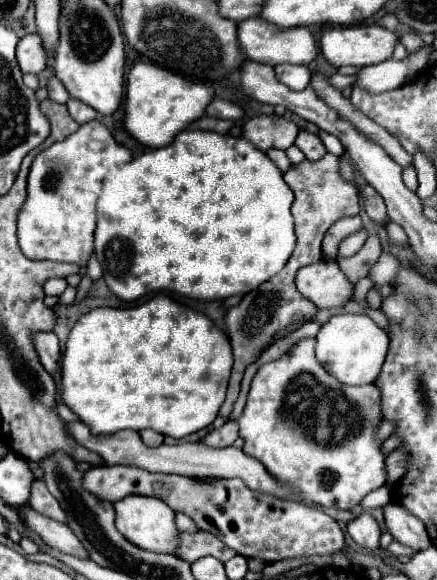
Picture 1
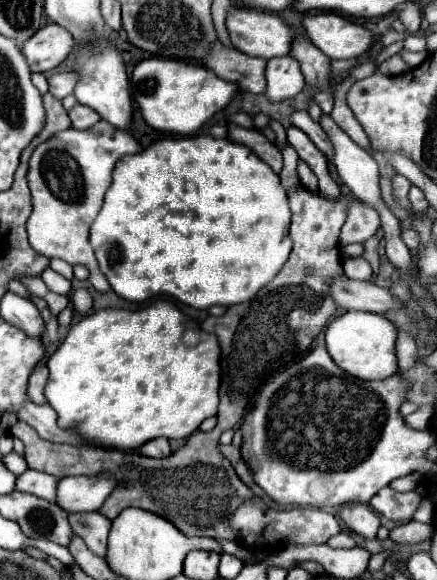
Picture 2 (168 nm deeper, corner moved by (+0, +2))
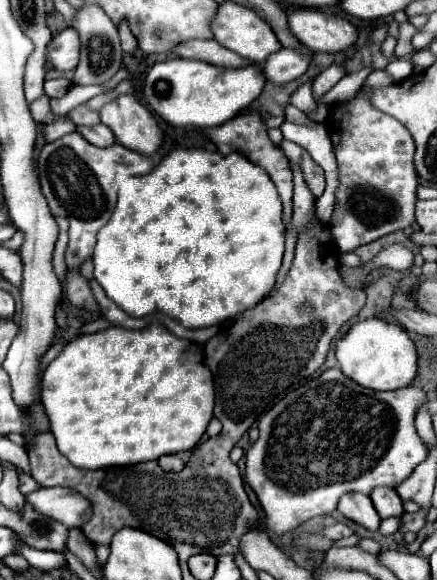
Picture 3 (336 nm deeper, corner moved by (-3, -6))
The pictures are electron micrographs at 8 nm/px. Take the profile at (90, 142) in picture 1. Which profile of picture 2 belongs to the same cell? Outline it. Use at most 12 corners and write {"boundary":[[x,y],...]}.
{"boundary":[[110,122],[68,128],[28,168],[30,246],[90,270],[112,168],[142,148]]}

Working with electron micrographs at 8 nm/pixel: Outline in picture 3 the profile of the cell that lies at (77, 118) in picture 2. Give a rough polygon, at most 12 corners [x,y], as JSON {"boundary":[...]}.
{"boundary":[[105,124],[93,128],[79,126],[81,134],[93,146],[107,148],[115,136]]}

